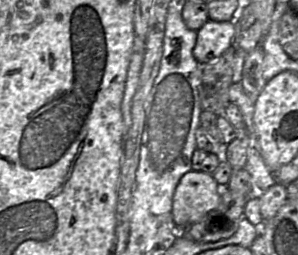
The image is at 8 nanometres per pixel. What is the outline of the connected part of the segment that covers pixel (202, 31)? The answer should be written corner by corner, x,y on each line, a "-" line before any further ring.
208,20
198,31
193,50
195,59
200,64
220,57
234,43
235,26
230,21
216,22

